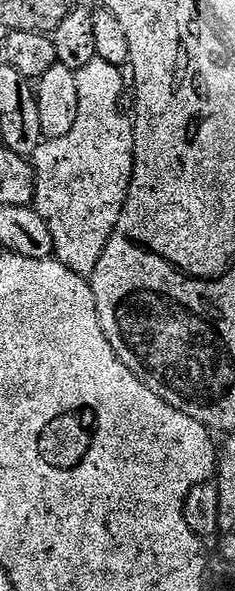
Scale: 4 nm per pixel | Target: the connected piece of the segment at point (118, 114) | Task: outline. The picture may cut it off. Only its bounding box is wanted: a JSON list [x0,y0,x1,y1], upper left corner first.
[33,56,133,270]

